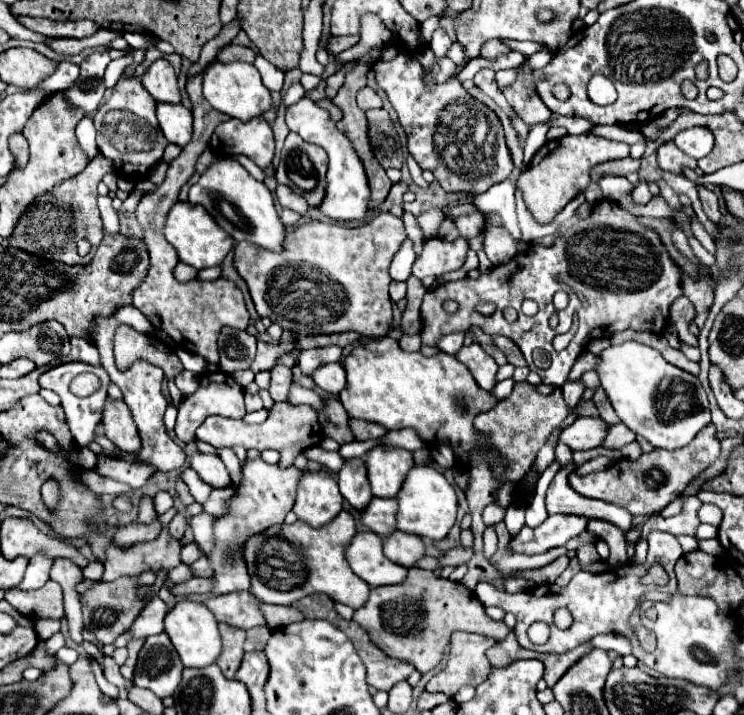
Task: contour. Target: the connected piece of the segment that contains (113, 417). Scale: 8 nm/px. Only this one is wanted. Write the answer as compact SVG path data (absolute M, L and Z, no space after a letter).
M109 401L103 411L103 429L105 435L123 451L139 453L141 439L139 431L135 429L135 421L131 419L131 413L123 401Z

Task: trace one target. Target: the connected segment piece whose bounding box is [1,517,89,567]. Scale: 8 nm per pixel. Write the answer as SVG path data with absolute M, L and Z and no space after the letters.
M7 517L1 525L1 553L5 559L15 559L19 555L33 557L37 551L55 559L71 559L79 567L87 567L89 563L71 541L62 540L57 535L45 535L31 519Z

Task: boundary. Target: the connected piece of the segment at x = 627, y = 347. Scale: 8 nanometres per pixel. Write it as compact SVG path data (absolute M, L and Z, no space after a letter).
M637 341L611 345L601 353L603 363L597 367L601 387L613 403L619 419L651 445L663 449L679 449L691 443L695 435L711 423L709 399L701 381L671 365L663 355Z

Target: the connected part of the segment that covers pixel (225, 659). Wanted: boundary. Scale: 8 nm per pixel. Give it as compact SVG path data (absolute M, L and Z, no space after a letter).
M219 623L219 631L221 631L221 639L223 639L223 651L217 659L217 665L221 667L221 671L227 679L235 679L235 673L241 667L241 659L243 659L245 631L225 625L225 623Z

